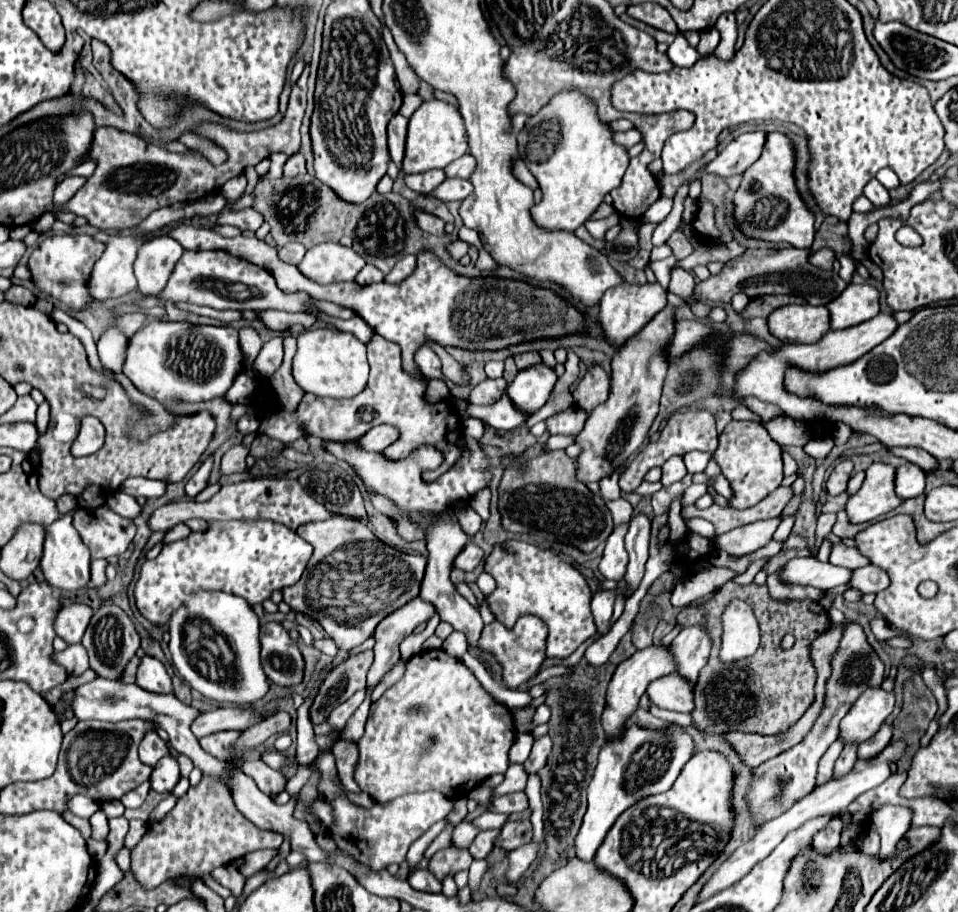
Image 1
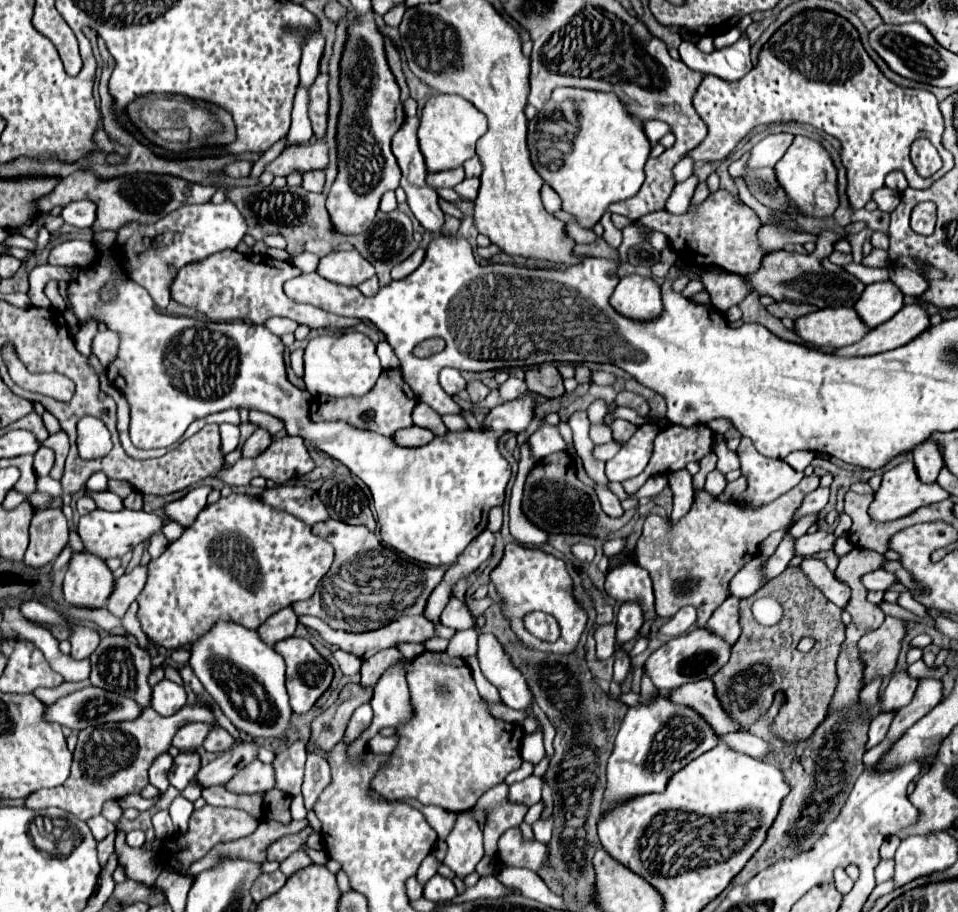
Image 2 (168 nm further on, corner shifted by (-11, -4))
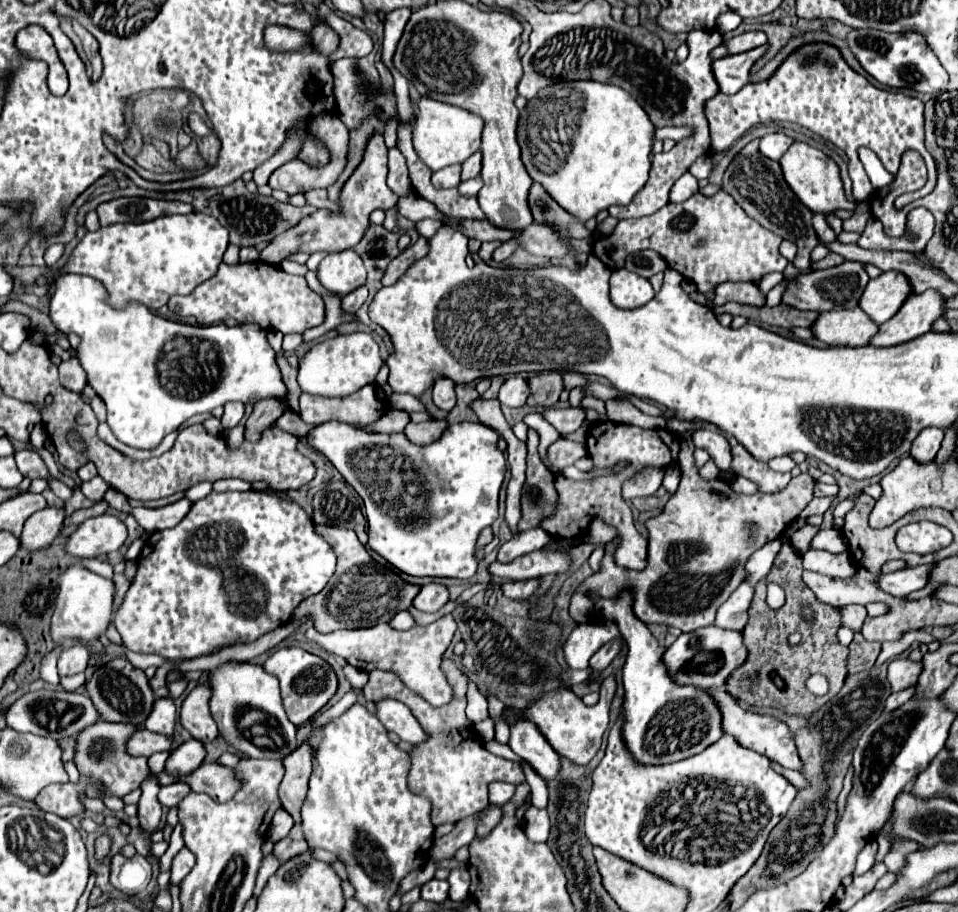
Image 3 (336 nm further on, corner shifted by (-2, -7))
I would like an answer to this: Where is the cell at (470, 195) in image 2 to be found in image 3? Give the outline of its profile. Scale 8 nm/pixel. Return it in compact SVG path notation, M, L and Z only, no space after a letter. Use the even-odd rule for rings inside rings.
M476 177L476 179L470 179L470 181L462 181L460 187L458 187L458 191L460 191L464 197L474 197L474 195L478 195L478 191L482 189L482 185L484 185L484 181L482 181L480 177Z

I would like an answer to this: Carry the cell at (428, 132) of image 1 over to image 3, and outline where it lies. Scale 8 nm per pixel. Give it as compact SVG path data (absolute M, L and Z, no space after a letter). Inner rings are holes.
M422 97L418 101L418 111L416 111L414 147L420 159L424 159L424 163L432 171L438 171L454 163L464 163L472 153L476 153L480 149L482 127L484 127L484 121L480 115L454 105L434 101L430 97Z

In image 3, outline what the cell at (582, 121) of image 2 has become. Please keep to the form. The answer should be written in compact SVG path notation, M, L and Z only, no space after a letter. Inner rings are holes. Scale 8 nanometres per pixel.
M592 79L562 81L542 89L518 119L518 145L528 175L582 223L610 205L628 205L644 187L652 141L654 125L636 99L616 85Z

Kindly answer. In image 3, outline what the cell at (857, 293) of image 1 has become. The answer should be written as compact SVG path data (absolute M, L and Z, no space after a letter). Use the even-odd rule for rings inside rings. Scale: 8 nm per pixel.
M886 271L880 277L870 279L858 305L876 321L876 325L882 325L896 315L910 293L912 285L904 273Z

